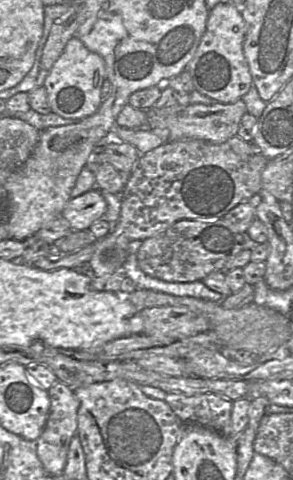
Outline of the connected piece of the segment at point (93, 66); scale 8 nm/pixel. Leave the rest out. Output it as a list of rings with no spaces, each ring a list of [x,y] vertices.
[[[73,36],[48,72],[43,84],[51,111],[74,121],[93,115],[102,103],[101,86],[105,79],[103,58],[89,51],[77,36]]]

